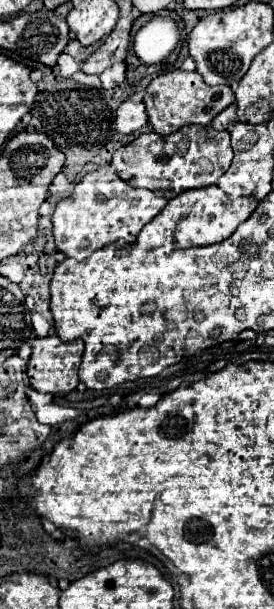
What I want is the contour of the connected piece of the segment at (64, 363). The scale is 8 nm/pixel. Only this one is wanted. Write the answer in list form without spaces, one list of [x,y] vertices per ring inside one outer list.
[[[56,335],[34,339],[32,355],[28,359],[28,371],[26,371],[30,385],[40,393],[50,393],[50,395],[74,391],[78,385],[78,367],[80,367],[82,353],[84,353],[84,343],[80,339],[72,343],[64,343]]]

